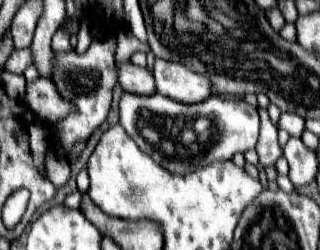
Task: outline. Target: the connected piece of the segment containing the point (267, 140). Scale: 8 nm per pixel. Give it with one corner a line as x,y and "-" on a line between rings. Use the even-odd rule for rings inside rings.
259,108
258,113
263,120
263,130
261,130
261,136
259,136
257,154
259,154
259,164
263,168
267,168
267,166
273,166
277,162
277,158
283,154
283,150
277,144
277,128
271,124
267,110

